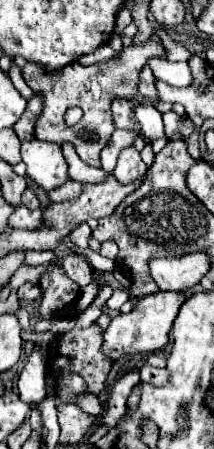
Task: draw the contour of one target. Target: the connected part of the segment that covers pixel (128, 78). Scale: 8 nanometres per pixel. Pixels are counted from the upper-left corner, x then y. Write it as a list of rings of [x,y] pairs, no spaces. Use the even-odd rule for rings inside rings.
[[[148,41],[142,45],[130,45],[122,49],[122,53],[116,59],[96,63],[90,67],[72,63],[72,65],[66,65],[64,69],[58,69],[56,73],[48,73],[42,65],[26,63],[22,67],[22,77],[26,79],[32,91],[44,93],[44,109],[36,121],[36,137],[56,145],[70,141],[74,143],[76,153],[86,165],[100,167],[100,149],[104,149],[104,145],[108,143],[108,137],[112,137],[116,129],[112,121],[110,101],[114,97],[134,97],[138,87],[138,73],[150,57],[164,57],[164,45],[154,41]],[[68,107],[80,107],[84,111],[80,123],[76,123],[74,127],[68,127],[64,123],[64,113]]]

